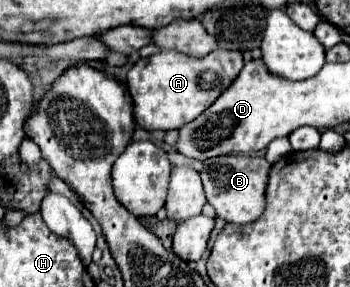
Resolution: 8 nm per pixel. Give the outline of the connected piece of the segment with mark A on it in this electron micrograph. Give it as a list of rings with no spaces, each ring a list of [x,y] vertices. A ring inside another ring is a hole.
[[[162,50],[150,58],[140,58],[126,76],[126,86],[134,102],[134,116],[144,130],[174,130],[196,120],[234,82],[244,66],[240,52],[214,50],[204,58],[188,58],[176,50]]]

